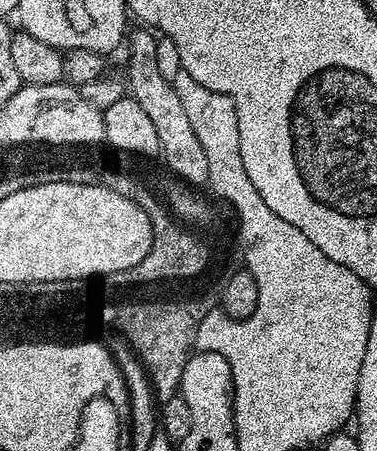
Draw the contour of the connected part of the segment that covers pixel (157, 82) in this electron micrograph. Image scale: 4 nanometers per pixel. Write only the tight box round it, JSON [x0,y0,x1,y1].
[124,28,208,186]

